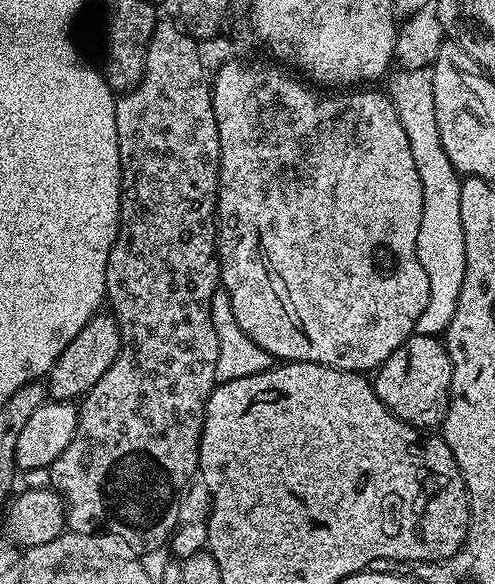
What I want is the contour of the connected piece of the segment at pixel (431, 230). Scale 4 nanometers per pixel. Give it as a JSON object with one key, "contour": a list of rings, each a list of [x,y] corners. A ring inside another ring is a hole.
{"contour":[[[398,68],[389,78],[388,93],[400,116],[400,124],[404,124],[404,136],[408,136],[412,160],[416,160],[416,172],[420,172],[420,184],[424,188],[424,216],[420,216],[420,232],[416,232],[416,256],[428,276],[428,308],[420,312],[420,320],[416,320],[416,331],[420,334],[442,336],[445,335],[448,324],[456,312],[460,288],[464,288],[466,253],[464,220],[460,220],[460,192],[463,179],[452,160],[448,158],[448,152],[444,150],[444,144],[440,140],[440,128],[436,124],[436,96],[432,88],[432,69]]]}

